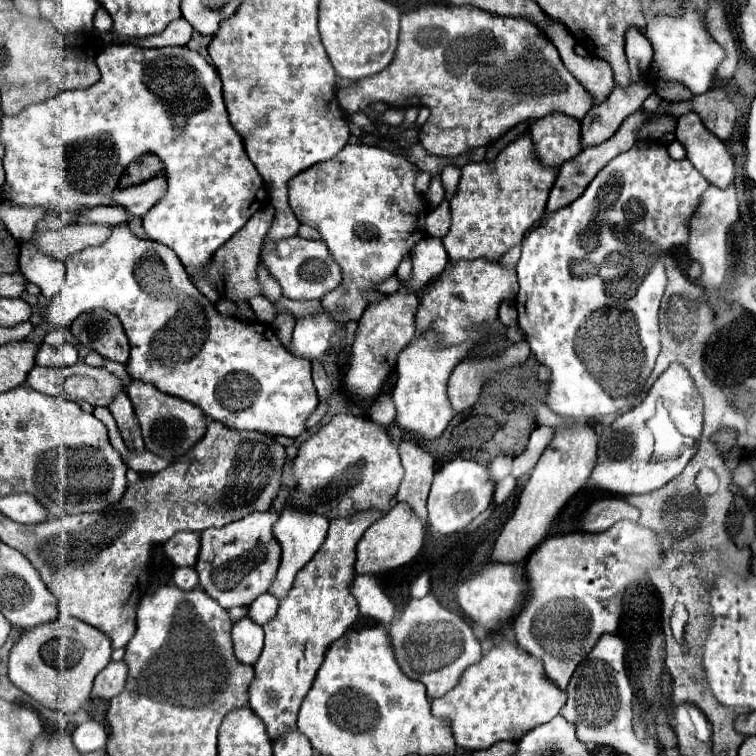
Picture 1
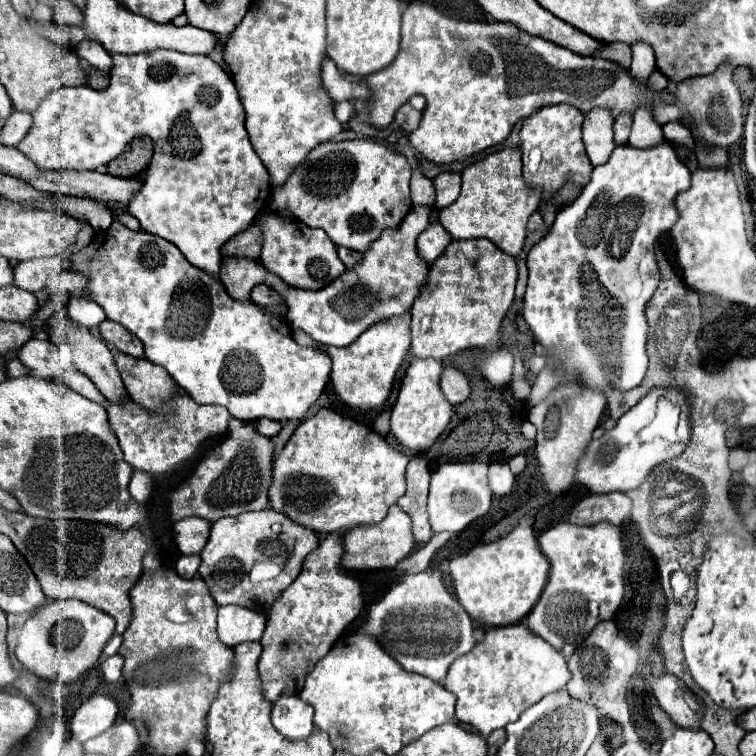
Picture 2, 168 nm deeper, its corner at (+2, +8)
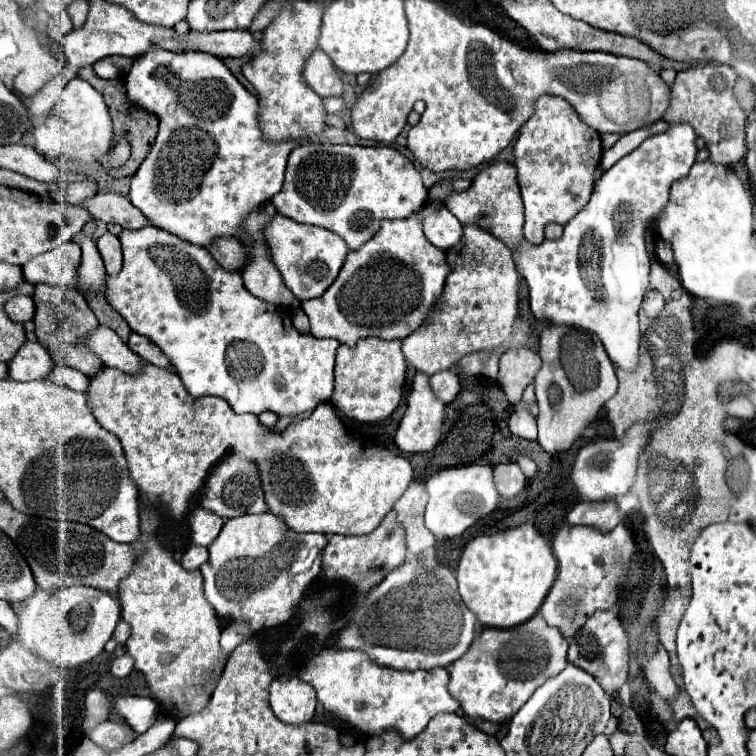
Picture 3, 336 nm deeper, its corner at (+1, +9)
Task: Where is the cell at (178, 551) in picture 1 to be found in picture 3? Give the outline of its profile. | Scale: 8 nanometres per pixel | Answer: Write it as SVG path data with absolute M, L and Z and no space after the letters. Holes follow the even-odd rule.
M196 507L188 515L188 523L190 523L190 529L192 529L192 541L196 545L206 547L218 537L218 533L220 533L220 529L226 521L218 515L214 515L212 511L206 511L204 507Z

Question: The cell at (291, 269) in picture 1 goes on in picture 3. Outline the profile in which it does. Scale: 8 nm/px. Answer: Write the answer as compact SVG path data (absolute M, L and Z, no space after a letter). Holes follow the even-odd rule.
M276 215L272 219L272 223L266 227L264 235L266 235L268 247L272 249L274 265L282 273L284 285L300 301L308 301L308 299L324 295L324 291L338 277L338 273L344 265L344 259L348 255L348 247L344 243L344 239L340 239L336 233L330 233L324 227L296 223L284 215Z

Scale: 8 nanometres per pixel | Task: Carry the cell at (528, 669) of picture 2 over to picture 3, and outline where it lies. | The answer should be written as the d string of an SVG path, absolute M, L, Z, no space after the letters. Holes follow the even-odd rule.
M540 613L518 627L484 629L470 649L450 665L450 693L462 703L468 717L482 717L492 723L504 723L520 711L532 693L550 677L558 675L566 665L568 641L550 627Z

